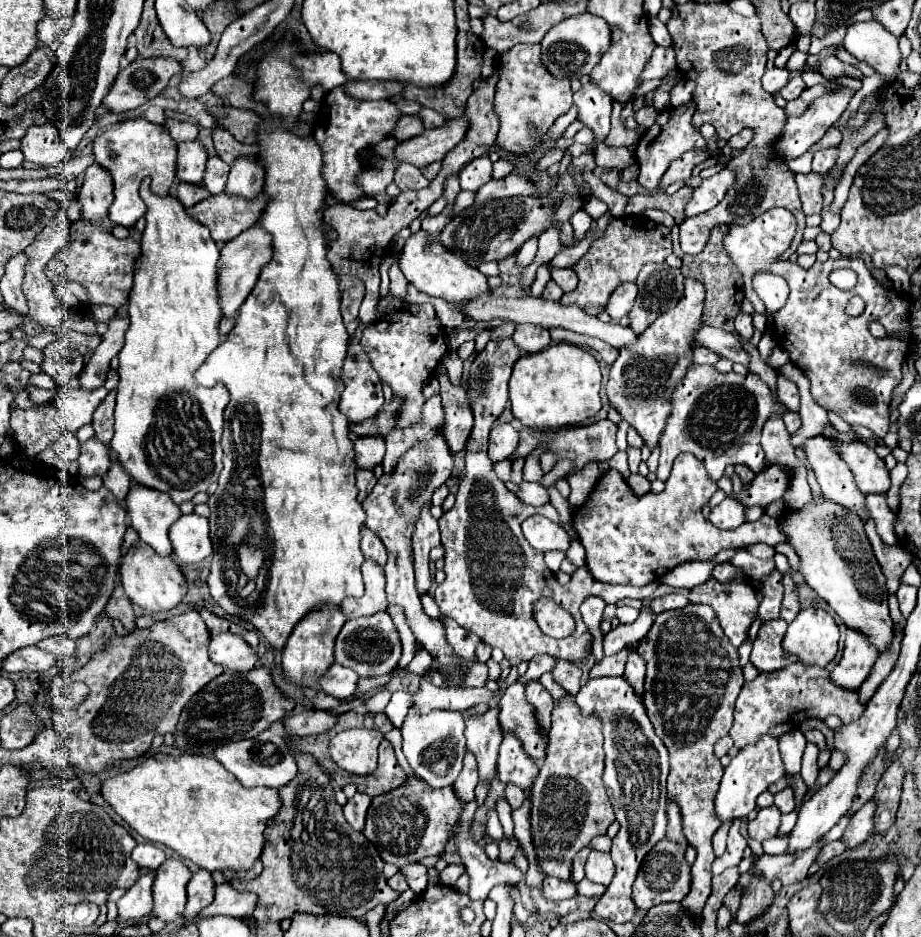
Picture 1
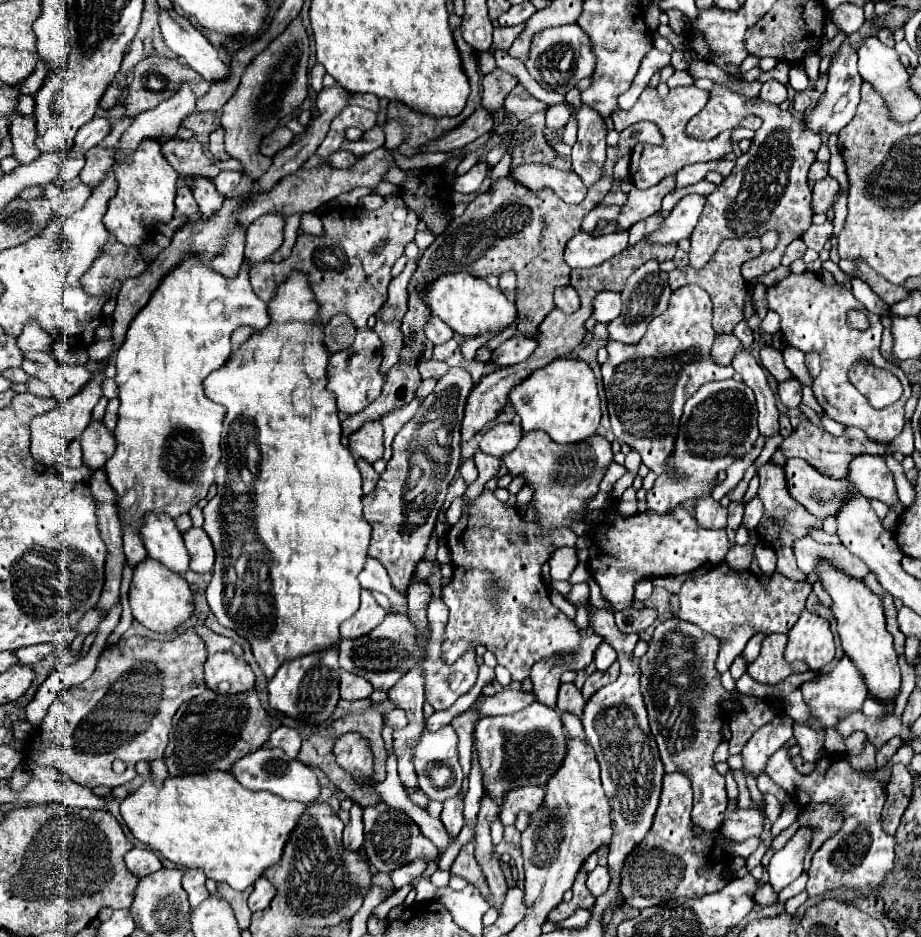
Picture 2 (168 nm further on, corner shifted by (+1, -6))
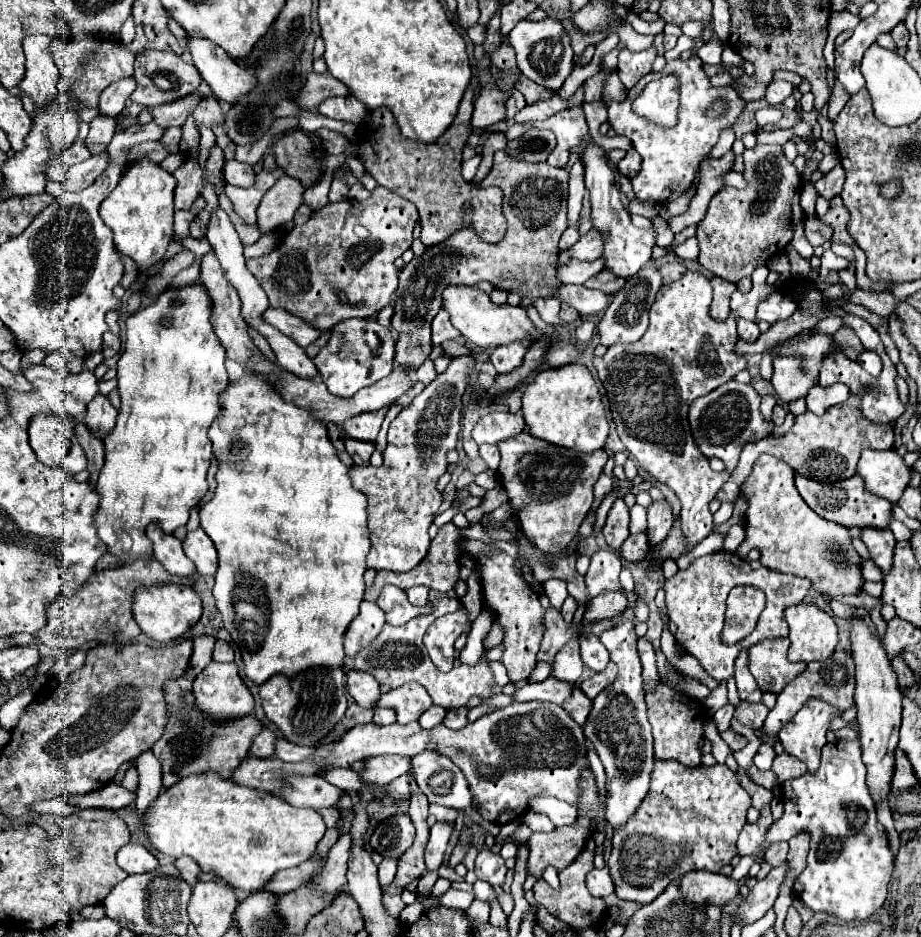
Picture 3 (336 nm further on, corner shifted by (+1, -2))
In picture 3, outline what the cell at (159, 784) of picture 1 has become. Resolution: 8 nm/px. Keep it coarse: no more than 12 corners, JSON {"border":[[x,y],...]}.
{"border":[[189,775],[143,815],[157,851],[261,891],[311,859],[317,811]]}

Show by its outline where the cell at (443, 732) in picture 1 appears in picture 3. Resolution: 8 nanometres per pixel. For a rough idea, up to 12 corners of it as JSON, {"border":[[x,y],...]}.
{"border":[[445,755],[411,759],[413,777],[429,803],[463,809],[494,837],[500,825],[471,809],[467,781]]}

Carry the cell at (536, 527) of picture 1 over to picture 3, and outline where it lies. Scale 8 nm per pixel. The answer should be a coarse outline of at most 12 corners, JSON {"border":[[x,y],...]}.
{"border":[[549,579],[543,585],[551,607],[559,611],[567,593],[565,581]]}

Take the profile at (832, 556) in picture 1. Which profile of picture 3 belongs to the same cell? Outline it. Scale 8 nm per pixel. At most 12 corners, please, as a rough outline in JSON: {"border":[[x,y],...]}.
{"border":[[851,623],[867,787],[891,791],[901,725],[897,675],[869,627]]}

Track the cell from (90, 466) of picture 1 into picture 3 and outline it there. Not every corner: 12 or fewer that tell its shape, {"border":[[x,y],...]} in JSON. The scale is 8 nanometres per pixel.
{"border":[[107,395],[87,405],[87,427],[103,437],[117,417]]}

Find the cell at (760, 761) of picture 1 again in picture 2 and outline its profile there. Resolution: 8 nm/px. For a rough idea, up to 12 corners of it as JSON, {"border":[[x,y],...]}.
{"border":[[777,715],[741,753],[743,775],[763,775],[769,757],[793,737],[793,719]]}

